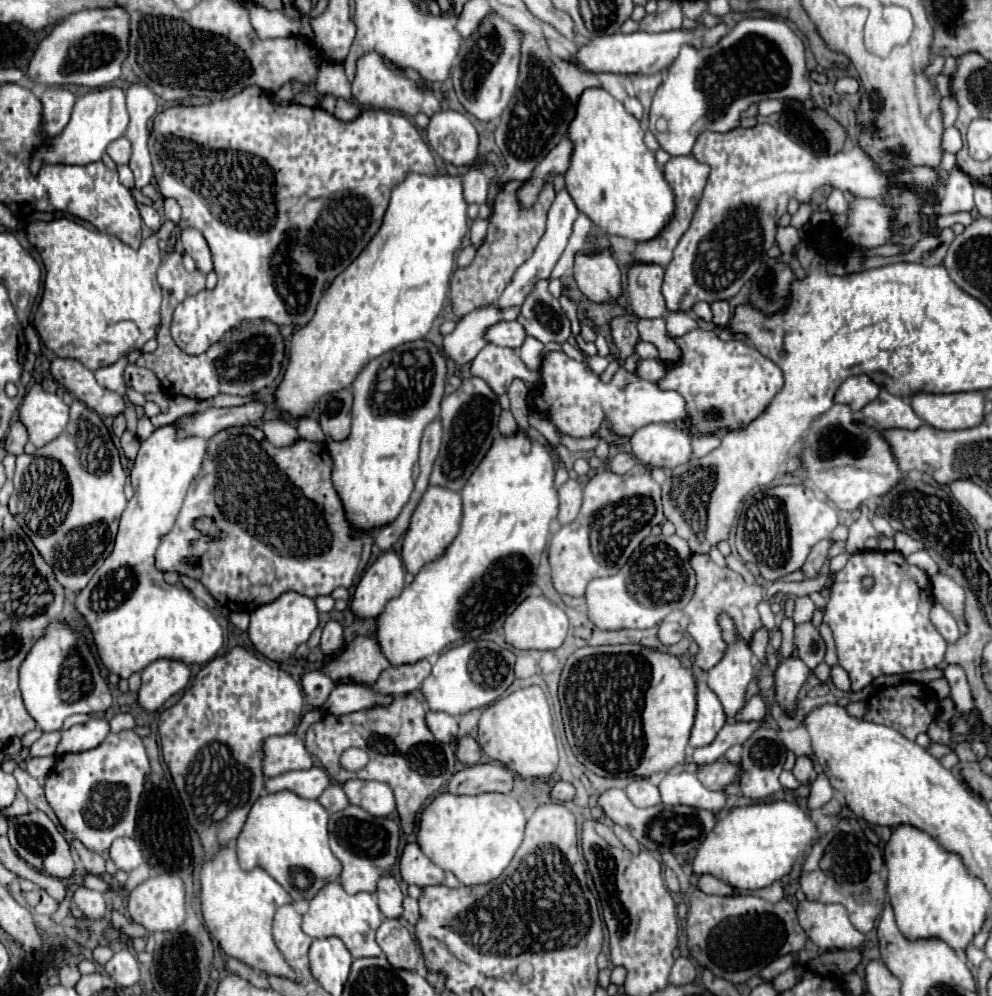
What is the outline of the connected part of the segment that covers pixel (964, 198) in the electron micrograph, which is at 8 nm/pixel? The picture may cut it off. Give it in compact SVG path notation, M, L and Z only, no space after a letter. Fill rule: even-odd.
M953 170L947 172L947 184L943 184L943 196L939 196L939 204L931 204L931 198L925 200L923 212L939 212L943 214L955 214L955 212L971 212L975 208L973 200L973 180L961 172Z

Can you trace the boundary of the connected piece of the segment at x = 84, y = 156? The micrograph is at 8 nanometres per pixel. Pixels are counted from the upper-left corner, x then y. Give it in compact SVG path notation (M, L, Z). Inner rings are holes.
M121 88L97 90L77 98L69 124L55 138L47 138L31 154L31 172L37 172L43 164L91 164L101 160L105 148L115 138L123 136L129 124L129 114L125 108L125 92Z

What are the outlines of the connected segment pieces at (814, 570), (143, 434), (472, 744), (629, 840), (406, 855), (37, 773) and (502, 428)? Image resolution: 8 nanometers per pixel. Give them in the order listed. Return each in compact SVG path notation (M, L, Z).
M829 538L821 540L819 544L815 544L815 548L813 548L811 554L807 556L805 564L801 566L801 572L803 572L807 578L815 578L815 576L819 574L821 566L823 566L825 560L827 560L827 552L829 552L831 546L833 546L833 542L831 542Z
M143 416L143 418L139 420L139 424L137 424L137 438L139 438L141 442L145 442L145 440L151 436L153 430L155 430L155 428L153 428L153 424L149 422L149 418Z
M463 736L463 738L459 738L457 740L457 760L461 762L461 764L477 764L479 762L479 758L481 758L481 746L477 744L477 740L475 738L471 738L471 736Z
M615 824L615 826L613 826L613 832L615 832L615 834L617 834L617 838L623 842L623 846L625 846L625 848L629 848L631 852L635 852L635 854L637 854L637 852L641 850L639 842L637 842L637 840L635 840L635 838L625 830L625 828L621 828L621 826L617 826L617 824Z
M409 842L403 848L403 854L399 858L399 870L401 878L407 884L417 884L421 888L435 886L443 882L443 870L435 866L419 848L417 842Z
M47 756L47 758L27 758L27 772L35 778L45 778L49 774L49 770L55 764L55 756Z
M507 410L507 412L501 412L501 418L499 418L499 432L503 436L515 436L519 432L519 426L517 426L517 420L513 418L513 414Z

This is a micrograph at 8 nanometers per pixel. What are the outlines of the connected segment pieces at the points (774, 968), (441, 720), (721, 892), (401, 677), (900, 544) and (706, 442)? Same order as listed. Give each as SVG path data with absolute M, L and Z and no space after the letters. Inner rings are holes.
M781 956L779 960L773 960L771 964L767 964L767 968L763 968L763 972L759 974L763 980L773 980L775 976L779 976L781 972L785 972L787 968L791 968L795 962L793 956Z
M427 712L425 714L425 722L427 728L431 730L431 734L445 744L451 744L457 740L457 732L459 732L459 724L455 716L449 716L445 712Z
M701 876L699 882L697 882L697 888L705 894L717 894L717 896L731 896L733 894L733 888L713 876Z
M419 660L415 664L393 668L389 666L379 680L373 684L373 688L379 688L379 692L391 692L391 696L411 694L421 688L423 680L431 674L429 660Z
M899 532L899 534L895 534L895 550L901 552L903 556L909 556L909 554L913 554L917 550L923 550L923 542L911 538L905 532Z
M707 436L707 438L693 438L691 440L691 458L701 458L705 454L709 454L711 450L715 450L721 444L721 440L717 436Z

